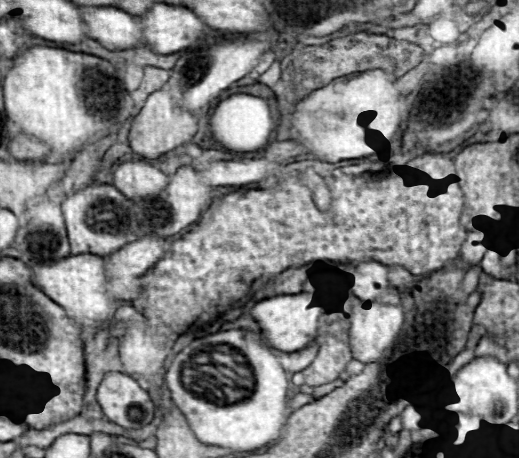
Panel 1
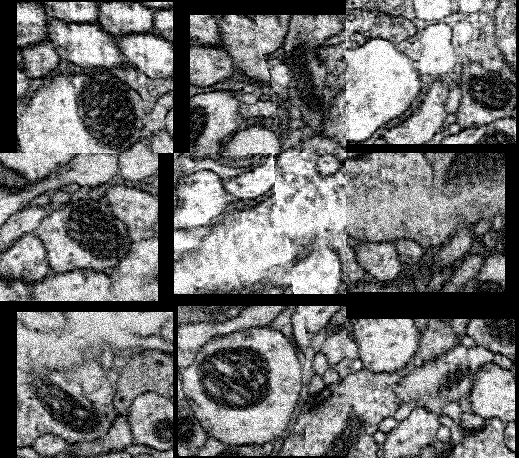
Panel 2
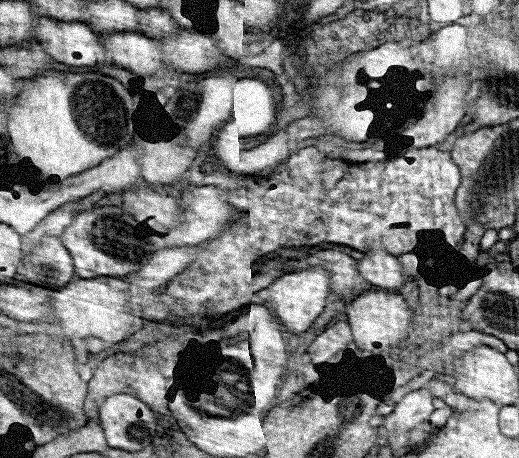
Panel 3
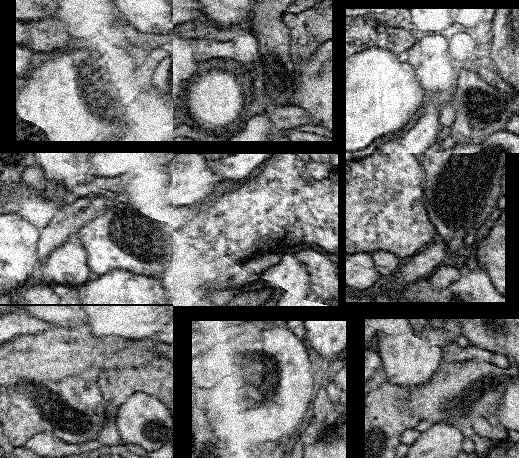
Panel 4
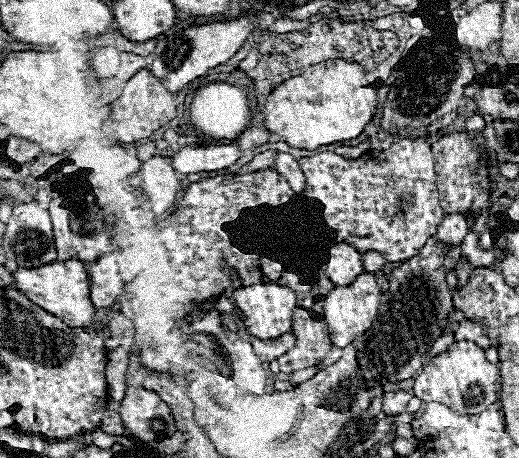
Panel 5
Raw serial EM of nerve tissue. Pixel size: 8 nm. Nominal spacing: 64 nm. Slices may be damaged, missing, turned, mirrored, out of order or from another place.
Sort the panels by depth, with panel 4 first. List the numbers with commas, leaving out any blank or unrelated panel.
4, 2, 3, 1, 5

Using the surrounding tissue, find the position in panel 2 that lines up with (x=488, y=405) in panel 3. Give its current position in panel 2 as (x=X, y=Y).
(x=493, y=420)

